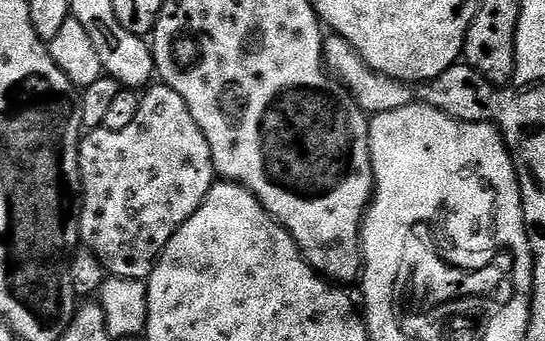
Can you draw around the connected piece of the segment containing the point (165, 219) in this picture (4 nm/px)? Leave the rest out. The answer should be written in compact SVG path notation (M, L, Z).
M154 83L141 94L140 111L124 131L92 129L83 136L80 151L82 180L82 214L78 220L81 244L100 259L111 277L146 281L154 270L154 262L166 250L166 245L196 215L216 183L212 151L204 131L192 119L188 103L172 91L172 87Z

